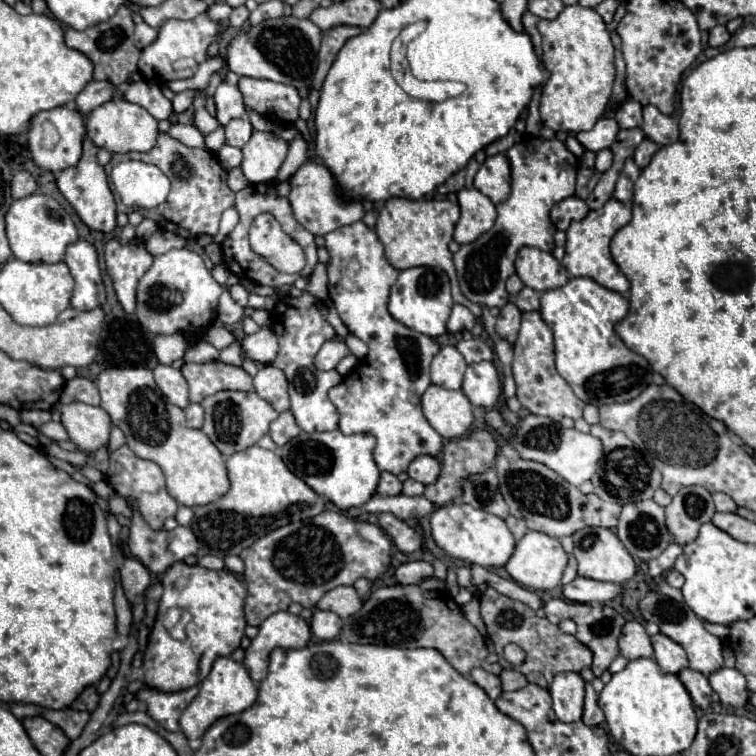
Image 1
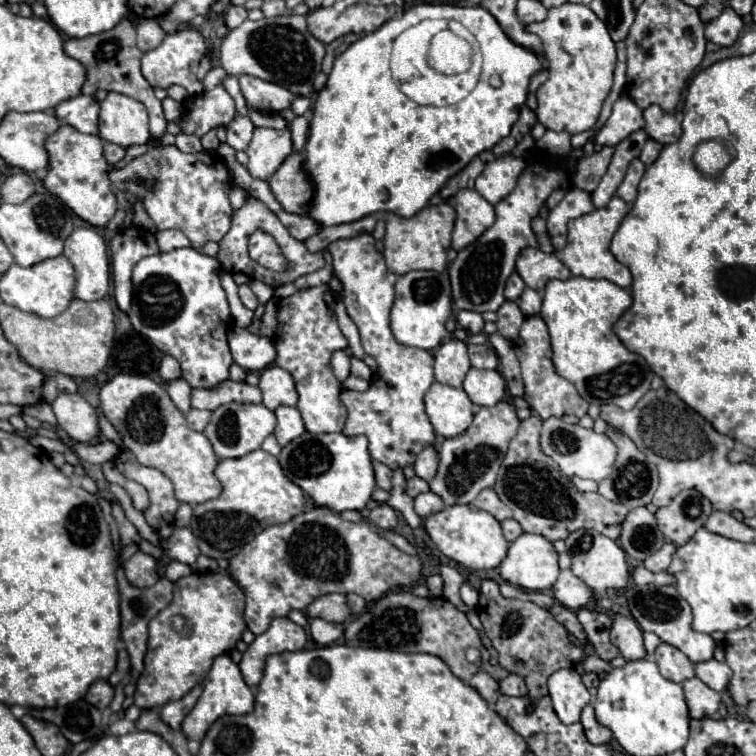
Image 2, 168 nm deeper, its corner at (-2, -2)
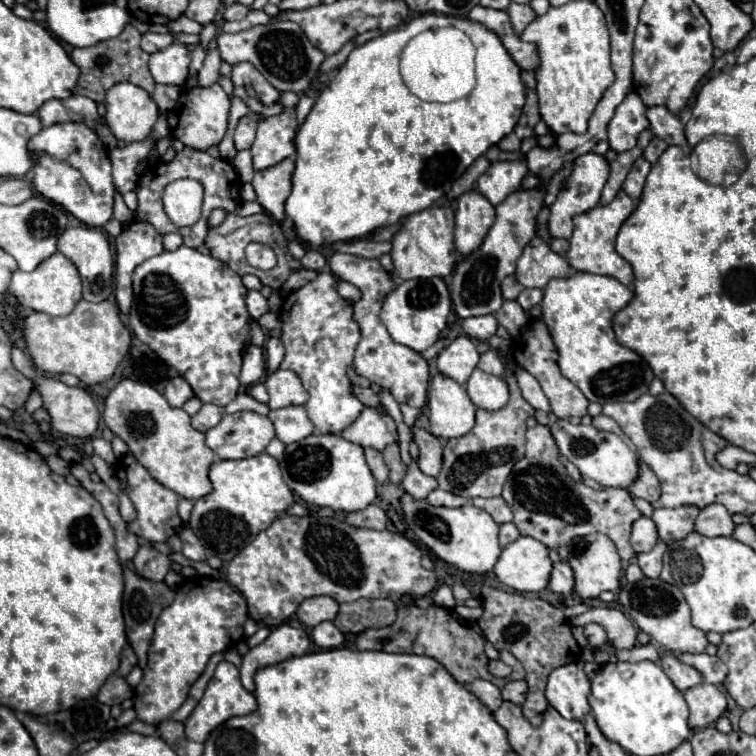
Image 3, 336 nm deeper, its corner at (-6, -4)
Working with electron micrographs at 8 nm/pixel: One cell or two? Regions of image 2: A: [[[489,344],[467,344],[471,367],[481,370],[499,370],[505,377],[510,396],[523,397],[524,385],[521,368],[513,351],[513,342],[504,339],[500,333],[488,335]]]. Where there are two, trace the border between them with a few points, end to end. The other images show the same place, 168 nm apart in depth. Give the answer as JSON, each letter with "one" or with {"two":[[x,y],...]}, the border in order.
{"A":{"two":[[490,343],[498,358],[498,368]]}}

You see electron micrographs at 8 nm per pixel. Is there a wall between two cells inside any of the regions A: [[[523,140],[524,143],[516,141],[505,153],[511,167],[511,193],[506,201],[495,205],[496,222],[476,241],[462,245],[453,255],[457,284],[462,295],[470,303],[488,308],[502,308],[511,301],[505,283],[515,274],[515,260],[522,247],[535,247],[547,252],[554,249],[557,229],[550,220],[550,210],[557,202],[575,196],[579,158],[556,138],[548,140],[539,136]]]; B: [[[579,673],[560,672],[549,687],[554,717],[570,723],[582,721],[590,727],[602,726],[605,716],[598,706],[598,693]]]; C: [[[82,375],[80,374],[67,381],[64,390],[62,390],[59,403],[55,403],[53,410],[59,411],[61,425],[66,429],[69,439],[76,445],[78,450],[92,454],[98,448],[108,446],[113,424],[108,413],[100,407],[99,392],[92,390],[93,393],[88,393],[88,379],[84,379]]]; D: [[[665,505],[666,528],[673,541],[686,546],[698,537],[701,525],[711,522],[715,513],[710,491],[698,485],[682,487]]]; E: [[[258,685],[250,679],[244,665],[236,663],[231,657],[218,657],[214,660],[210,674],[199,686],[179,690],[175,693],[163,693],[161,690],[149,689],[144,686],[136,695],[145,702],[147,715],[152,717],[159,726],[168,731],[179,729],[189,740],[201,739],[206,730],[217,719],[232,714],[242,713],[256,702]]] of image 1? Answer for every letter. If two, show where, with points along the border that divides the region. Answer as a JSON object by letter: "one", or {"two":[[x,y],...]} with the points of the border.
{"A":"one","B":{"two":[[585,683],[583,702],[581,720]]},"C":{"two":[[59,402],[65,403],[71,400],[79,400],[87,404],[99,406]]},"D":"one","E":{"two":[[199,686],[197,693],[183,709],[179,717],[178,726],[180,728]]}}

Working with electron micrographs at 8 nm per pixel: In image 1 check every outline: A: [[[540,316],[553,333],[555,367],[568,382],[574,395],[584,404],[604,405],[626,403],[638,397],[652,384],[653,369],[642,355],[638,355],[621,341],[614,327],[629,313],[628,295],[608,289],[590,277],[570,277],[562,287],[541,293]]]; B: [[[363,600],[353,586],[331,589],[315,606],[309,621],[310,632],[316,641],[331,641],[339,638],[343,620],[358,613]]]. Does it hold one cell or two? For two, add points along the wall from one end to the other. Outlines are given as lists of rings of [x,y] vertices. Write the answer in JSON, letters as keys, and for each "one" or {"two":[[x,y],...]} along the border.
{"A":"one","B":{"two":[[315,608],[331,610],[342,620]]}}

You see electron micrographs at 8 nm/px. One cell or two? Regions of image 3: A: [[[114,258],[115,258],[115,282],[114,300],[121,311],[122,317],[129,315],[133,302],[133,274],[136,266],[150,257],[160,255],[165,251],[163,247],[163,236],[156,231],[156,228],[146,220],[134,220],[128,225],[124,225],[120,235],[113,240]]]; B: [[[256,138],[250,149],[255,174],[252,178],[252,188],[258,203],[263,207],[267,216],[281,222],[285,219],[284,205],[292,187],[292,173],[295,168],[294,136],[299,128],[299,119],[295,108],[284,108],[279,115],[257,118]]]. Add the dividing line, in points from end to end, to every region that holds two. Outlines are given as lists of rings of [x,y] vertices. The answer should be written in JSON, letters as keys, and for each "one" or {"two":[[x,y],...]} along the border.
{"A":"one","B":{"two":[[294,156],[288,156],[275,164],[255,171]]}}

